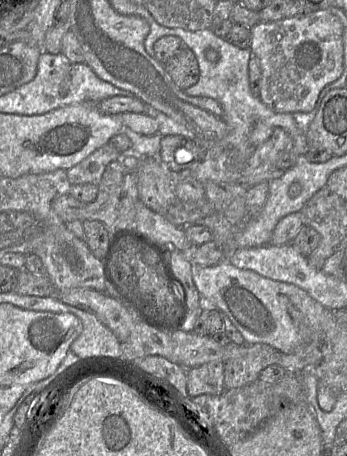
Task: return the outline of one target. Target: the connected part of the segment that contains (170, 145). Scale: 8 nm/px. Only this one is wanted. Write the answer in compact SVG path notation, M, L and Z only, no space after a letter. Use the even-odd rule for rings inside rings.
M166 135L161 138L160 151L157 158L173 174L178 174L182 170L193 169L204 157L204 148L199 147L194 141L182 135ZM180 147L190 150L194 154L194 160L188 163L176 162L175 151Z

